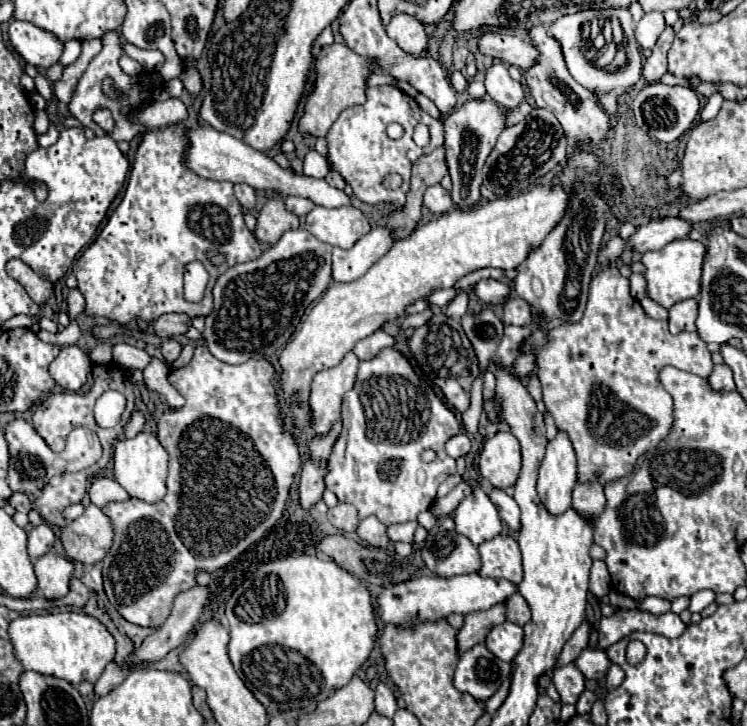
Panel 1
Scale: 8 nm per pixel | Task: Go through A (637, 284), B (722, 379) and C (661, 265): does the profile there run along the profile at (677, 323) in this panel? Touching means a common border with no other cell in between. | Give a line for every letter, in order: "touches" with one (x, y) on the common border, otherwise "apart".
A: apart
B: apart
C: touches (682, 300)

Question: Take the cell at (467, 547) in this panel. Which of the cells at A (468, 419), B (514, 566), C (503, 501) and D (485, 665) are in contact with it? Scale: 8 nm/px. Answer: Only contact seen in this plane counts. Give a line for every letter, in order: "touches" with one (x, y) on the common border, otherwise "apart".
A: apart
B: touches (480, 558)
C: apart
D: apart

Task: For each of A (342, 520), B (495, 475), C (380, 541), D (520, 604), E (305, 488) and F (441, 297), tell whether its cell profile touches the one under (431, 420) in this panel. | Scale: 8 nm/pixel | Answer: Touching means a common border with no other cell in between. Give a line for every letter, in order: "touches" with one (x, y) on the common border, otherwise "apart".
A: touches (353, 505)
B: apart
C: touches (376, 518)
D: apart
E: touches (323, 474)
F: apart

